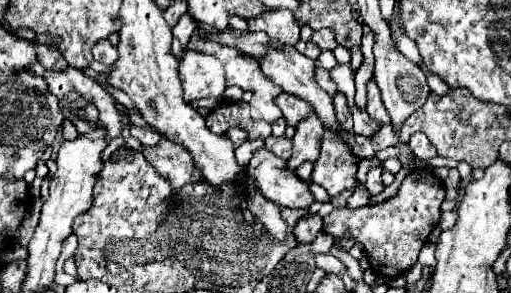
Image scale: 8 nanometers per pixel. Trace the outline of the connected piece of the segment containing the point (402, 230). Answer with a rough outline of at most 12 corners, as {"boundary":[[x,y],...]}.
{"boundary":[[413,169],[395,197],[333,209],[323,231],[363,243],[379,277],[417,263],[443,183]]}

